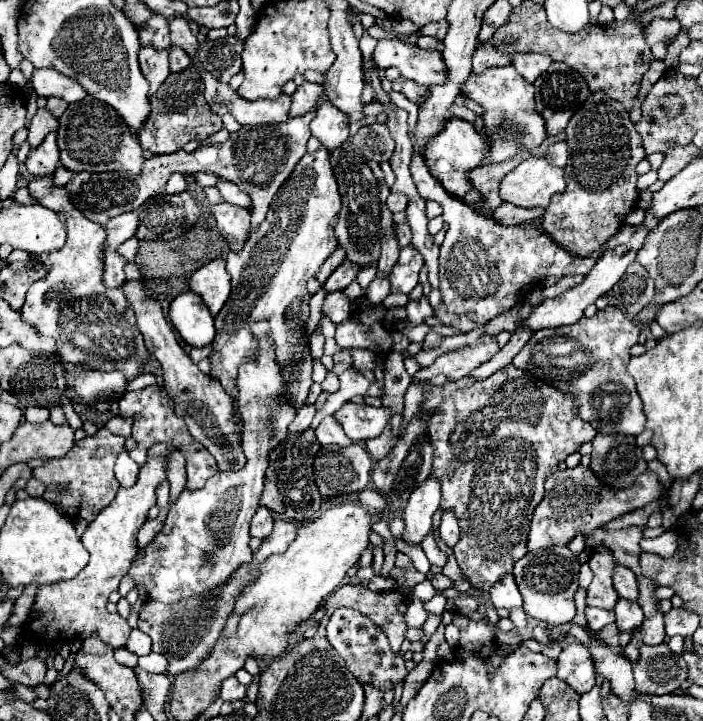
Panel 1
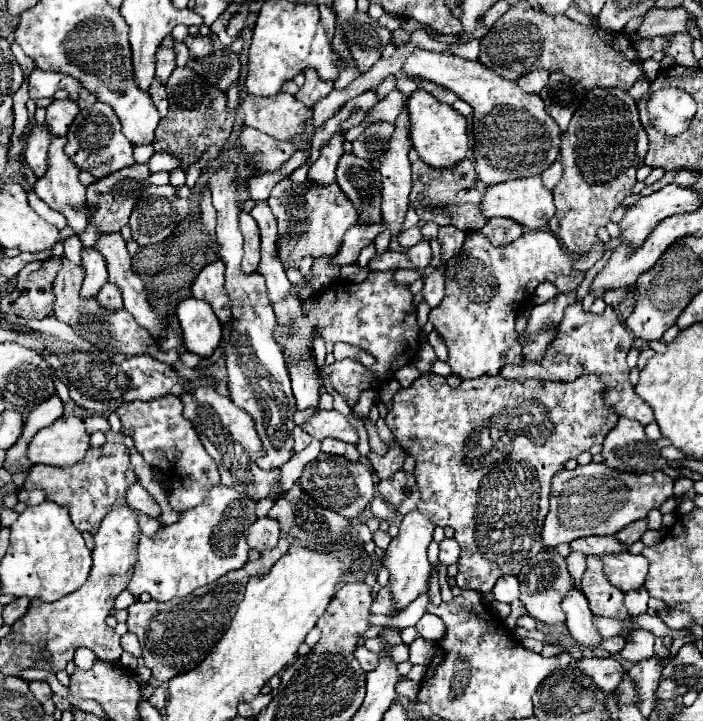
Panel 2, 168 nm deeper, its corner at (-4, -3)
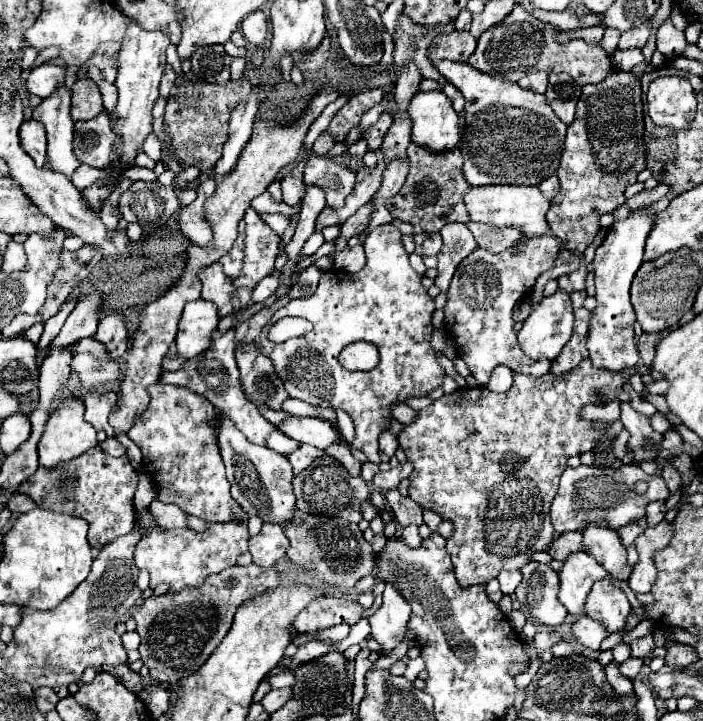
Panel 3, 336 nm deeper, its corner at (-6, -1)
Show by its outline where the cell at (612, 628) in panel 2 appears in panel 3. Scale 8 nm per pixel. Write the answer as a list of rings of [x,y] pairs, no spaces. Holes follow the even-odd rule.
[[[582,615],[580,619],[576,619],[576,623],[572,625],[572,635],[576,637],[576,641],[584,647],[584,649],[598,649],[600,643],[608,637],[608,631],[604,629],[604,625],[600,621],[594,621],[592,617]]]

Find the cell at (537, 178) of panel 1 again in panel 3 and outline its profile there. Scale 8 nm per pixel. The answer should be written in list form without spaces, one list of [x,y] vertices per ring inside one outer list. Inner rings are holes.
[[[486,185],[472,187],[468,195],[464,195],[466,209],[472,221],[478,223],[496,223],[500,227],[514,227],[522,231],[526,237],[544,235],[550,231],[546,223],[546,211],[550,209],[550,201],[542,197],[536,185]]]

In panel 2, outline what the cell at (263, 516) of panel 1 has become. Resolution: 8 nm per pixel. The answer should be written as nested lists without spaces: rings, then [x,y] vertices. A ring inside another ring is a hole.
[[[268,517],[256,519],[256,523],[250,525],[250,529],[246,531],[248,545],[260,553],[276,547],[278,539],[280,539],[280,527],[274,519],[268,519]]]

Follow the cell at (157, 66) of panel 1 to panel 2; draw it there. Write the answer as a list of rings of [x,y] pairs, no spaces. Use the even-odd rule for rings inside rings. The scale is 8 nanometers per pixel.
[[[154,81],[148,93],[150,93],[150,97],[152,97],[154,107],[156,107],[158,113],[164,117],[166,111],[168,111],[168,99],[166,99],[166,89],[164,89],[164,85],[160,85],[158,81]]]

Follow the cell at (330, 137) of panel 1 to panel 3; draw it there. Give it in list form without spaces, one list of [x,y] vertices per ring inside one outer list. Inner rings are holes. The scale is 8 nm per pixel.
[[[306,185],[306,191],[304,191],[304,197],[302,197],[302,207],[300,207],[300,221],[298,221],[298,227],[296,227],[296,233],[292,237],[292,241],[286,245],[286,253],[288,253],[288,263],[282,267],[284,271],[284,277],[280,279],[280,289],[278,289],[278,297],[282,297],[284,293],[288,293],[290,285],[290,273],[292,269],[296,267],[296,261],[298,261],[298,253],[304,245],[304,241],[314,233],[314,223],[316,223],[316,217],[318,213],[324,209],[326,205],[326,197],[324,197],[324,191],[318,187],[318,185]]]

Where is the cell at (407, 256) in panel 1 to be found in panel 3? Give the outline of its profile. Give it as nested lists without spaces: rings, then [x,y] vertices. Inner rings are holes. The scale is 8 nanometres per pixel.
[[[438,233],[428,235],[426,241],[422,243],[422,251],[424,251],[424,255],[438,255],[440,247],[442,247],[442,239],[440,239]]]

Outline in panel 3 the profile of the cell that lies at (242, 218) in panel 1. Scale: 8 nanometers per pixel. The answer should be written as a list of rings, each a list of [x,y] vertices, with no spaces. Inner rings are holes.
[[[250,207],[244,215],[246,221],[246,257],[242,275],[234,279],[236,287],[256,287],[260,279],[270,275],[278,253],[280,237],[260,219]]]

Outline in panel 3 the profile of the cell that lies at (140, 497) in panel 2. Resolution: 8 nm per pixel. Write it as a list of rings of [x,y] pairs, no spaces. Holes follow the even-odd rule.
[[[158,497],[152,499],[150,503],[150,515],[154,519],[154,523],[162,529],[174,529],[174,527],[188,527],[186,525],[186,515],[182,509],[178,509],[176,505],[170,503],[162,503]]]

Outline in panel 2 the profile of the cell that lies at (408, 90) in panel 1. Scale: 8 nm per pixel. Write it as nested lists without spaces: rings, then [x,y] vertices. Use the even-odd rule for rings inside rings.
[[[418,89],[408,97],[408,111],[412,113],[410,139],[424,163],[428,163],[430,167],[442,169],[442,167],[456,165],[458,161],[462,161],[466,157],[466,151],[468,151],[466,127],[468,127],[468,123],[466,123],[464,115],[454,111],[450,105],[438,101],[424,89]]]

